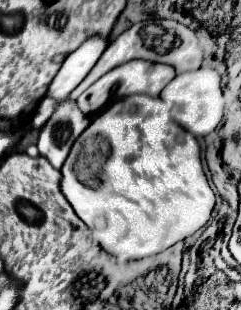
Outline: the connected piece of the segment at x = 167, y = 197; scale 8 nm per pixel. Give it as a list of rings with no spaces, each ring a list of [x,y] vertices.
[[[131,95],[101,111],[73,143],[61,175],[61,193],[67,203],[89,227],[93,239],[119,261],[151,257],[187,239],[211,219],[215,207],[215,193],[203,173],[197,139],[171,119],[171,107],[159,97]]]

